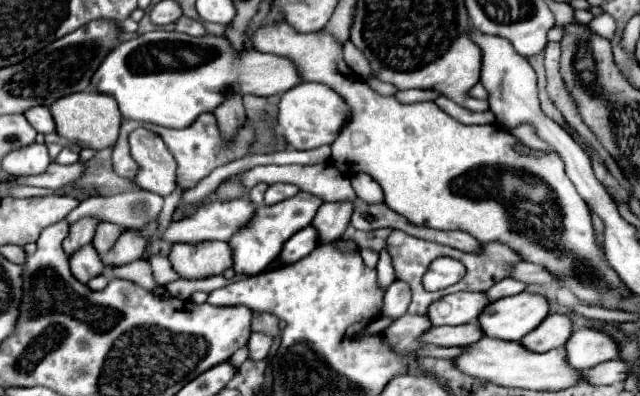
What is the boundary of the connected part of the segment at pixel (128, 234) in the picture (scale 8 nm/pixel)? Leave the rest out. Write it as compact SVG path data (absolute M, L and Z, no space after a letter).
M124 230L124 234L120 234L120 238L112 246L112 250L104 256L104 262L116 262L116 266L134 262L140 258L144 246L146 246L146 238L142 234Z

